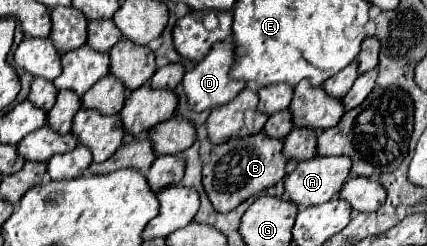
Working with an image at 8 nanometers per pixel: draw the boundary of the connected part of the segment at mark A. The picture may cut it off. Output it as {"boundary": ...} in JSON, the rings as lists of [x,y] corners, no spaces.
{"boundary":[[[346,155],[314,157],[300,161],[298,167],[284,177],[286,193],[298,207],[320,205],[336,197],[350,173],[352,161]]]}

